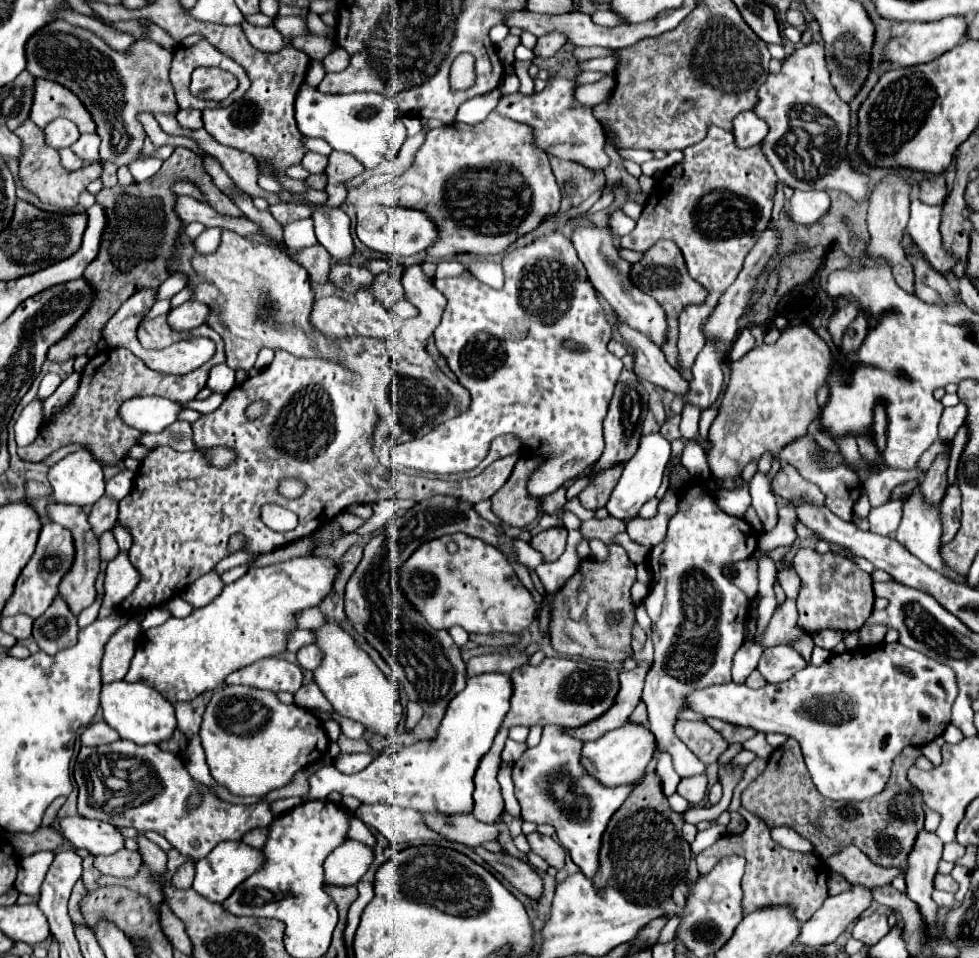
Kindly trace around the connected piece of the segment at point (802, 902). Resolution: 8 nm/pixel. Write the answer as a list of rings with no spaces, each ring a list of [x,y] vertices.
[[[757,757],[754,762],[748,764],[748,768],[744,772],[744,778],[734,788],[734,796],[732,796],[732,802],[730,802],[730,808],[728,808],[728,810],[740,812],[746,818],[746,822],[748,822],[746,830],[742,834],[736,834],[736,836],[734,834],[726,834],[714,846],[710,846],[702,854],[698,854],[696,856],[698,872],[700,872],[700,876],[708,874],[716,866],[716,862],[720,862],[722,856],[726,856],[726,854],[742,854],[748,860],[746,874],[744,874],[744,880],[742,880],[742,890],[744,890],[742,910],[744,910],[744,914],[750,914],[750,912],[760,910],[760,908],[770,908],[770,906],[788,906],[794,912],[796,920],[804,922],[828,898],[828,888],[826,888],[828,868],[812,852],[794,852],[794,850],[786,850],[780,844],[776,844],[772,840],[772,834],[770,834],[772,828],[760,816],[756,816],[756,814],[752,814],[752,812],[742,808],[742,804],[740,804],[742,790],[752,780],[756,780],[756,776],[760,776],[764,772],[764,768],[766,768],[766,760],[764,758]]]

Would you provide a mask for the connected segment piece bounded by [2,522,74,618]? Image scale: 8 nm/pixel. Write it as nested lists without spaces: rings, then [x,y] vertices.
[[[44,524],[42,532],[38,536],[38,544],[36,544],[36,552],[30,558],[30,562],[24,566],[16,586],[14,586],[14,594],[8,600],[8,604],[4,606],[2,616],[14,616],[14,614],[28,614],[32,618],[38,618],[46,612],[46,608],[52,604],[56,592],[58,592],[58,584],[62,580],[62,576],[68,572],[68,568],[72,566],[74,560],[74,546],[72,546],[72,534],[62,528],[60,524]]]

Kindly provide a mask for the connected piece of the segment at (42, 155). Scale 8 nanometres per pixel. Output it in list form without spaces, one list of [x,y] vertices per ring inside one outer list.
[[[26,118],[22,122],[22,126],[18,126],[14,130],[16,136],[20,136],[22,140],[22,158],[20,158],[20,178],[22,178],[22,184],[34,192],[42,202],[46,204],[54,204],[60,212],[70,212],[74,210],[74,206],[78,204],[78,196],[82,190],[86,190],[86,186],[100,178],[100,170],[102,166],[96,162],[94,166],[82,166],[80,172],[72,172],[72,170],[66,170],[62,164],[60,164],[60,154],[58,150],[52,150],[46,142],[44,142],[44,130],[42,128],[36,128],[34,122],[30,118]]]

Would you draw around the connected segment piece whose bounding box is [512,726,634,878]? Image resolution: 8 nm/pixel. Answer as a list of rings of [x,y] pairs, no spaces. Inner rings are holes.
[[[546,726],[536,748],[528,748],[512,770],[516,798],[522,806],[522,818],[536,824],[552,824],[560,844],[570,852],[572,862],[588,878],[598,870],[600,838],[610,816],[622,806],[634,784],[606,788],[590,778],[580,766],[582,742],[560,732],[558,726]]]

